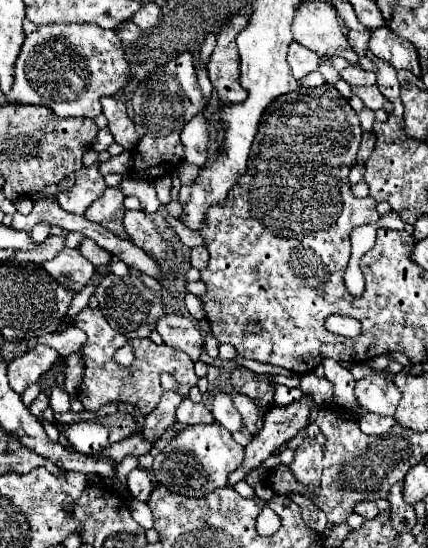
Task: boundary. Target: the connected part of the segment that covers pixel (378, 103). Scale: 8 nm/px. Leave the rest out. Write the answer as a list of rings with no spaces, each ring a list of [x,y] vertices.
[[[361,86],[361,88],[353,88],[353,92],[363,100],[363,104],[371,110],[387,110],[391,112],[391,106],[389,106],[389,100],[377,90],[377,86]]]

